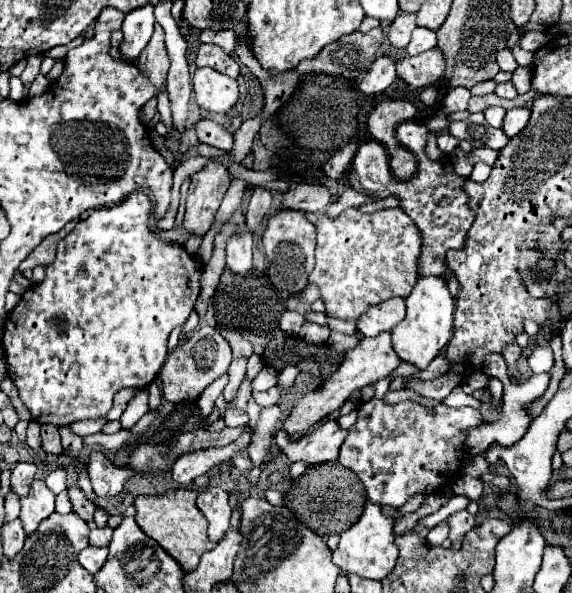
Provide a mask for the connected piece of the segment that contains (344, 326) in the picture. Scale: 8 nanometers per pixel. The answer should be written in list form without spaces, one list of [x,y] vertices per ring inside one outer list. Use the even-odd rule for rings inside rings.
[[[327,316],[327,326],[329,326],[331,330],[343,332],[343,334],[355,334],[355,332],[357,332],[357,330],[353,330],[355,324],[353,324],[351,320],[337,320],[337,318],[331,318],[331,316]]]

